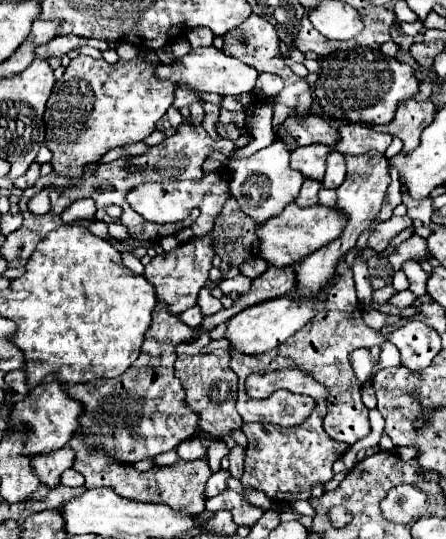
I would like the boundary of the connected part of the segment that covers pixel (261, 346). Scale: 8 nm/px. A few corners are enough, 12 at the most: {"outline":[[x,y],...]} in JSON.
{"outline":[[289,294],[233,316],[225,340],[243,354],[263,354],[321,310],[321,294]]}

